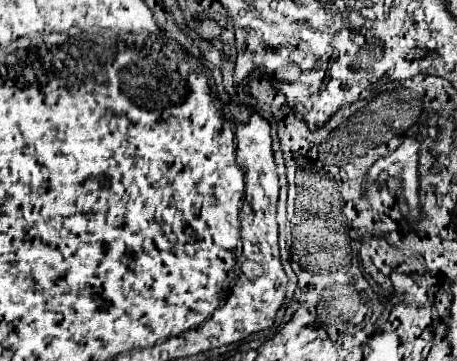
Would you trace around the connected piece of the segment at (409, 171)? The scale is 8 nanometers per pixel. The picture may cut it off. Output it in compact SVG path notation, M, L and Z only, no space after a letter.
M408 137L402 141L402 145L388 157L378 159L368 171L366 171L366 181L378 179L380 173L388 173L390 177L398 177L402 183L402 193L404 199L410 207L408 219L416 221L420 219L422 205L420 205L420 175L418 175L418 153L420 153L420 141L414 137Z

